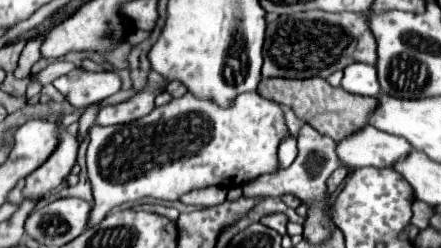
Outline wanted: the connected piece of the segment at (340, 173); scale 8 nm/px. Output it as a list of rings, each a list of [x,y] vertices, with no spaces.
[[[338,168],[332,172],[332,176],[326,180],[326,186],[328,186],[328,194],[334,194],[338,190],[338,186],[344,182],[344,178],[348,176],[346,168]]]

